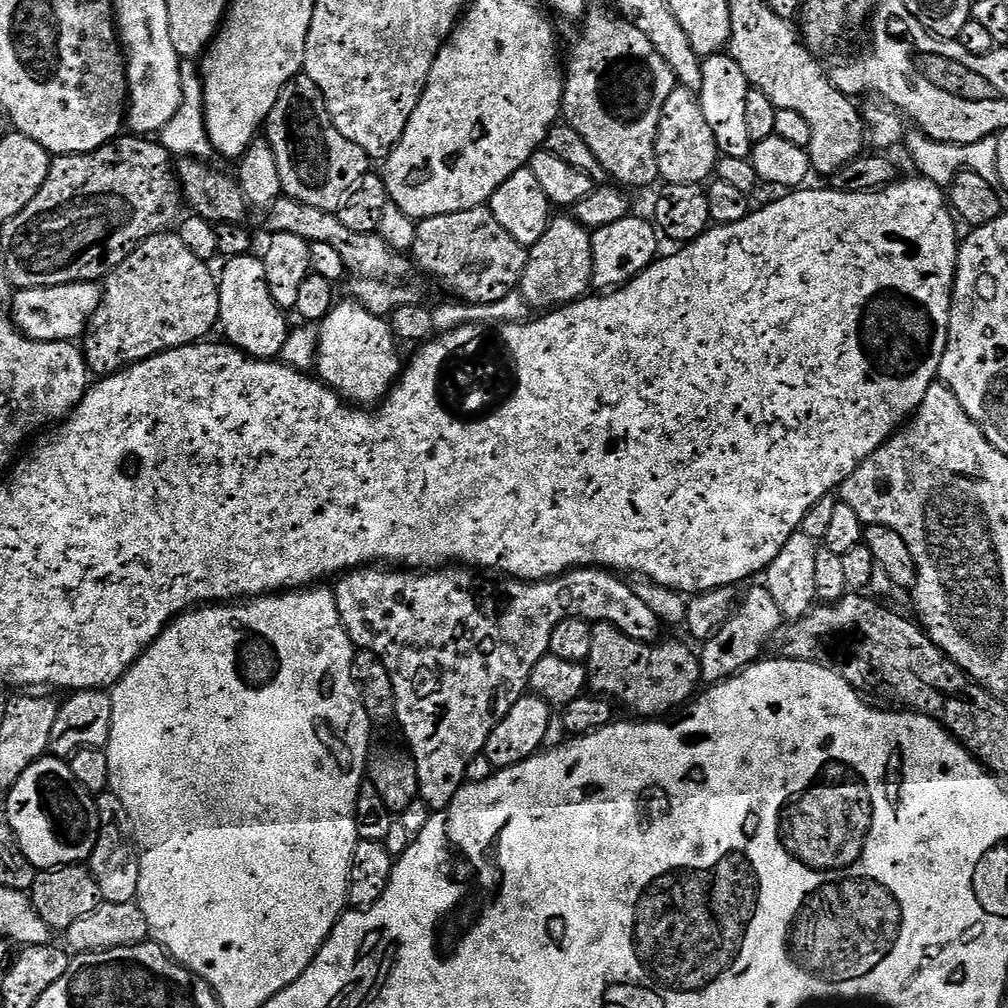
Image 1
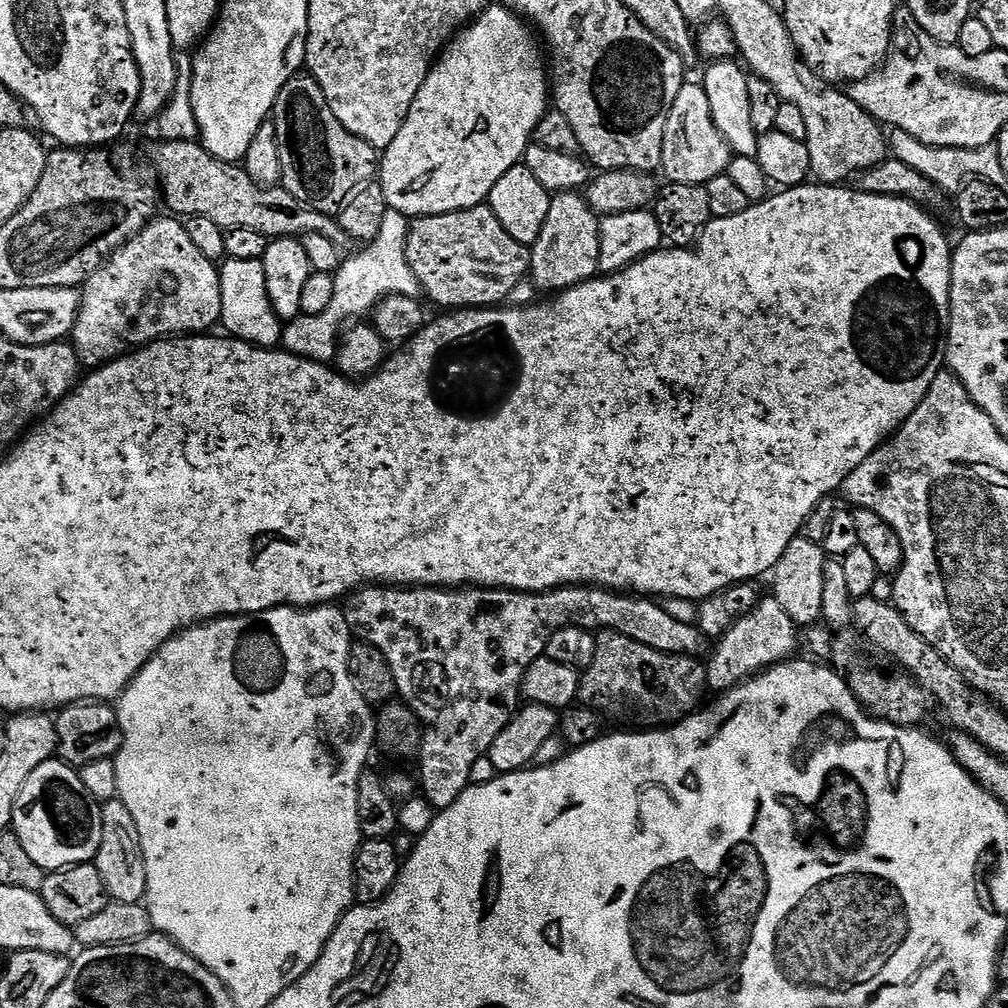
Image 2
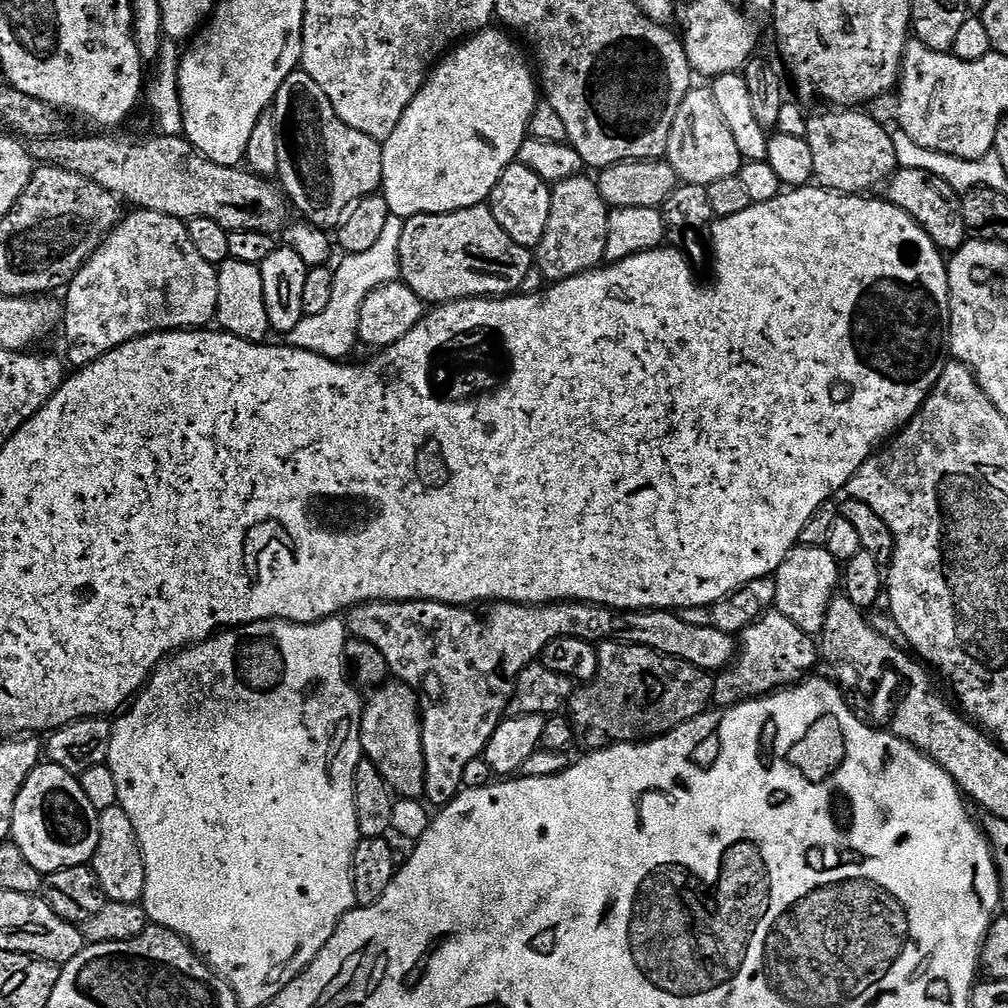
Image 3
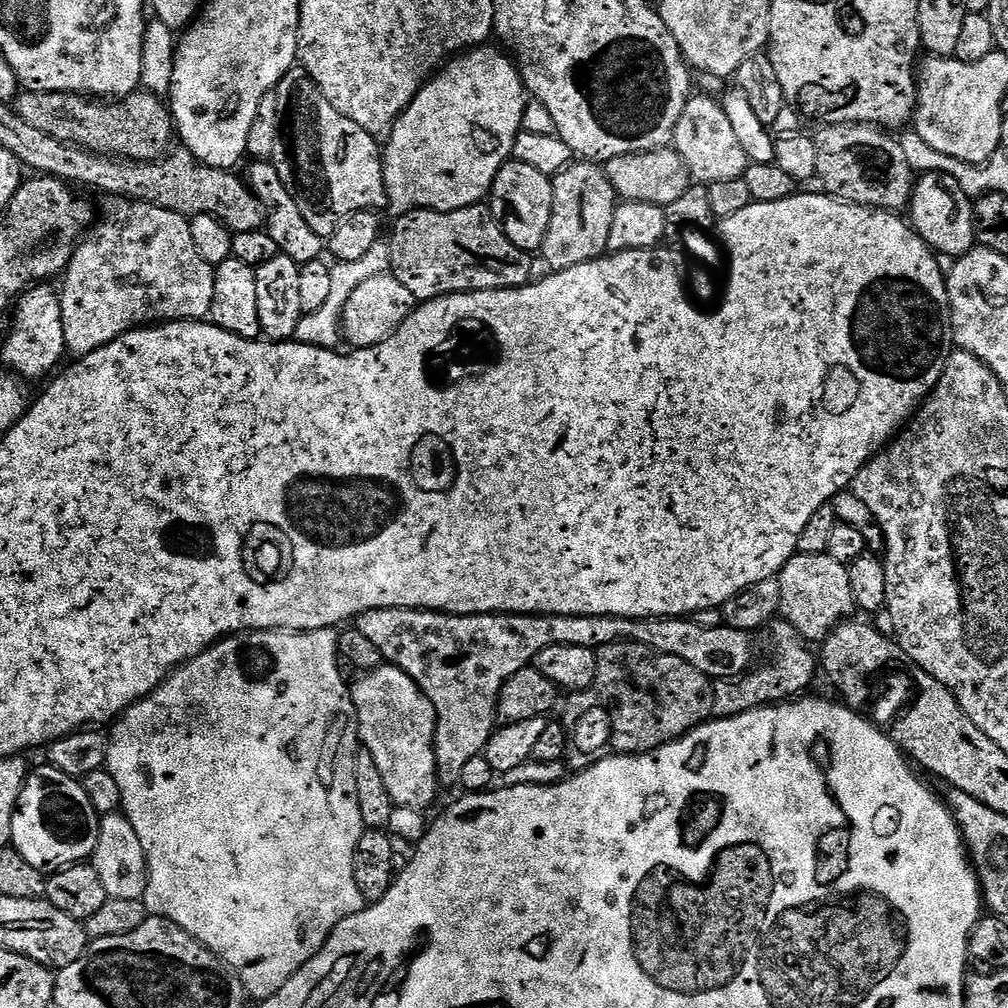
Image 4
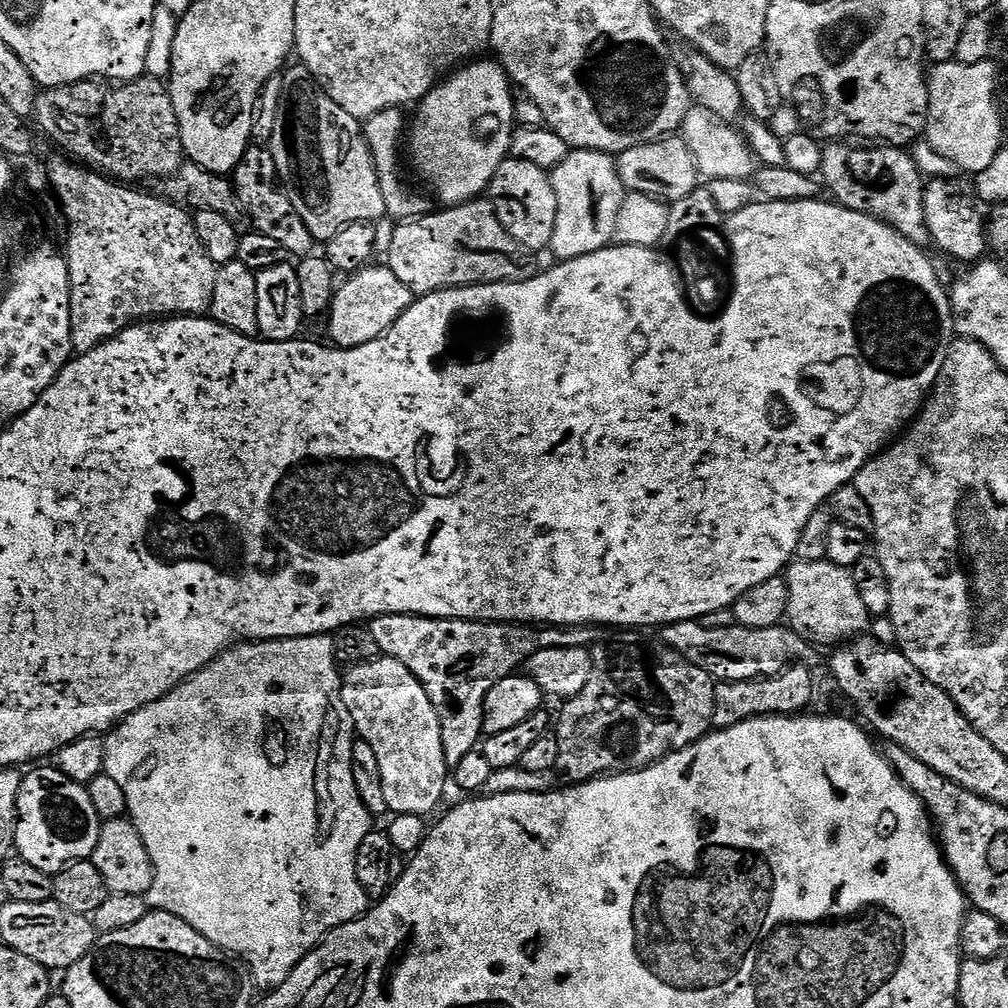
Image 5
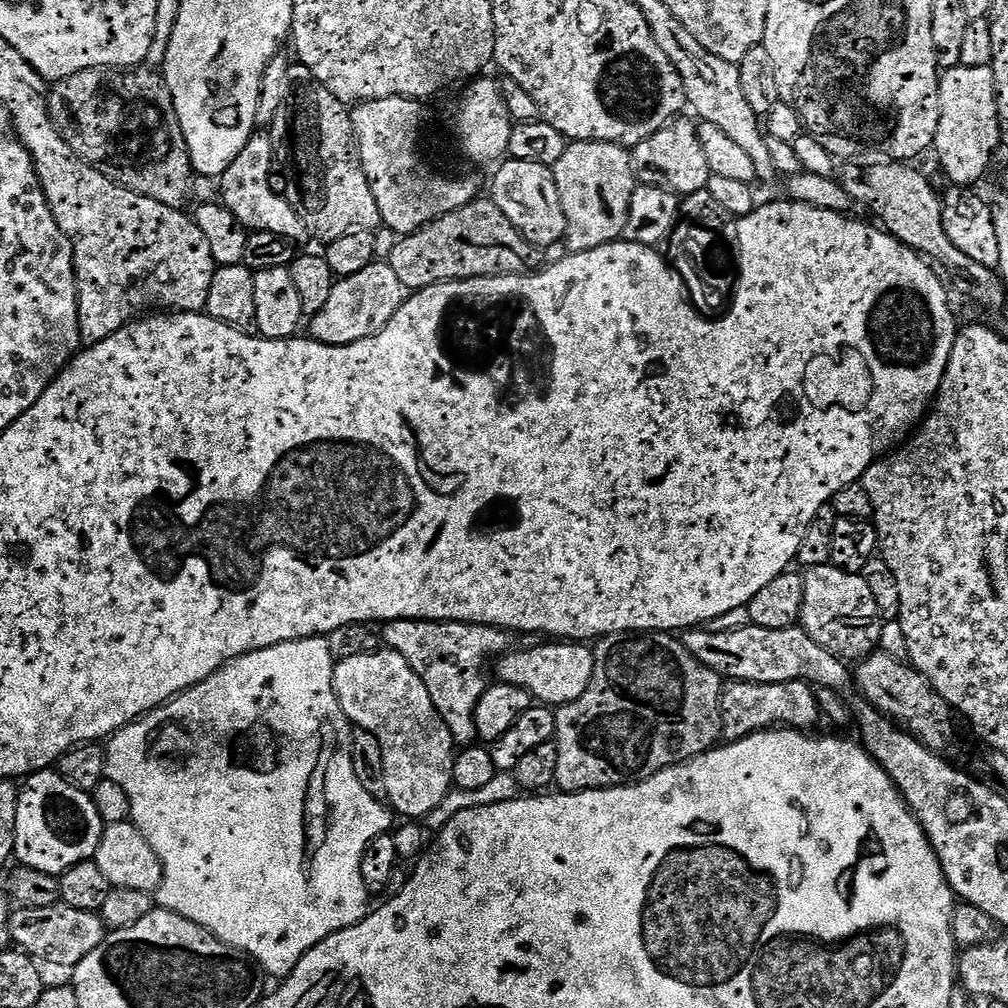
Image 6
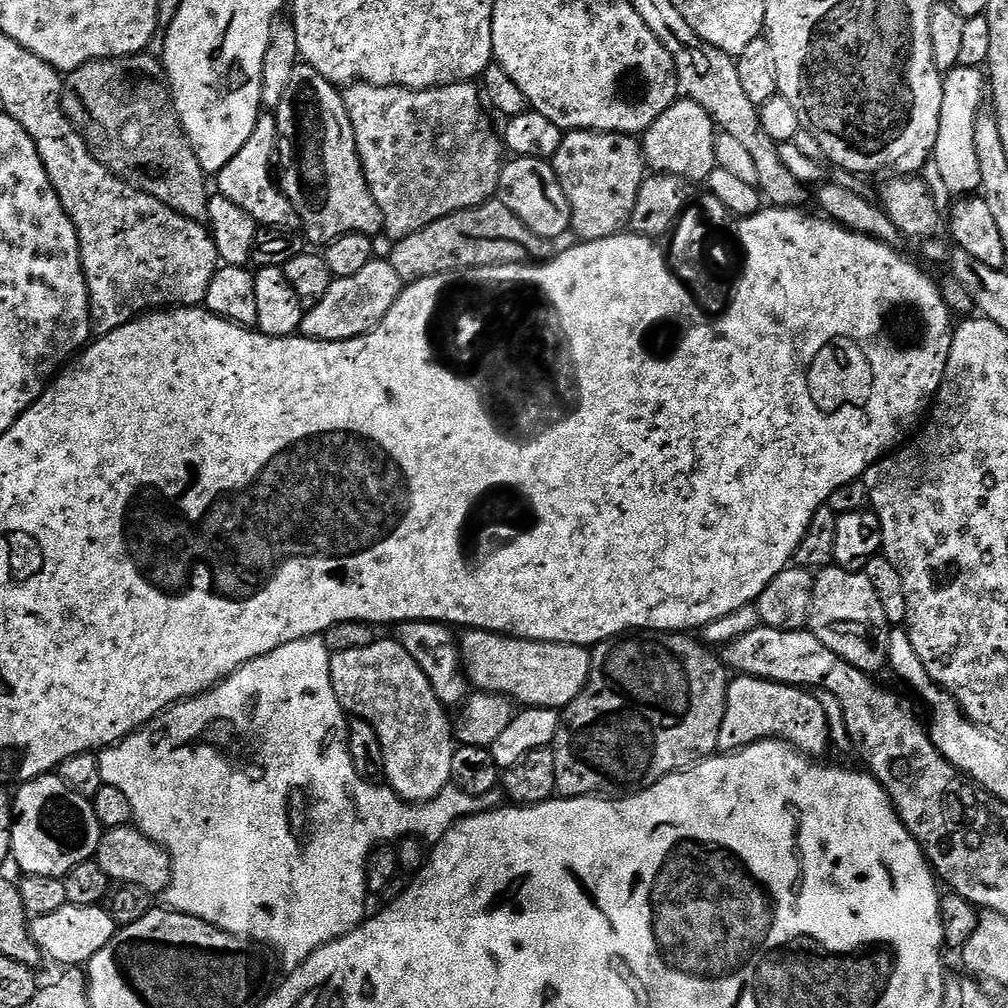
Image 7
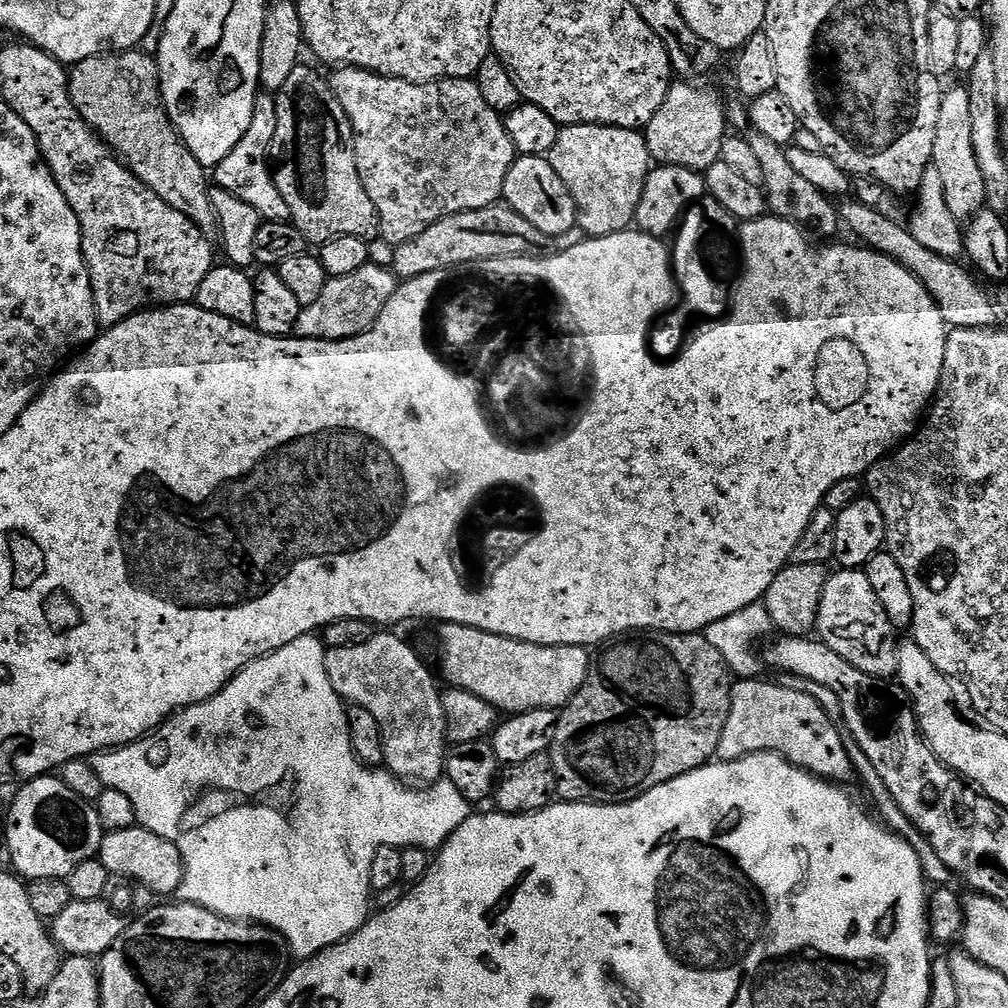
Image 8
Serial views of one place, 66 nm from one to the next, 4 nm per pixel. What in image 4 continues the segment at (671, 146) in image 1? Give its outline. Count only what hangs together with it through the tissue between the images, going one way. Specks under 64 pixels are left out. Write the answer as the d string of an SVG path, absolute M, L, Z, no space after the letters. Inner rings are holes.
M693 95L686 102L686 110L682 110L682 118L678 118L674 137L676 152L684 159L693 181L701 185L739 180L750 163L746 150L742 148L742 142L738 142L738 134L734 134L730 118L726 118L723 103L711 95L703 95Z

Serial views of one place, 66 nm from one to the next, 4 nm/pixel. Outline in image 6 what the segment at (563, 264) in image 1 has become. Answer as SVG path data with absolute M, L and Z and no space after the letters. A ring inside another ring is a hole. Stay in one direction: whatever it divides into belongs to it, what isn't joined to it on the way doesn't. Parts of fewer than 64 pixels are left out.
M578 140L569 143L562 158L558 158L551 170L558 186L558 198L562 198L562 210L566 214L564 240L569 253L617 243L624 234L630 198L638 187L636 175L632 173L629 149L622 144Z

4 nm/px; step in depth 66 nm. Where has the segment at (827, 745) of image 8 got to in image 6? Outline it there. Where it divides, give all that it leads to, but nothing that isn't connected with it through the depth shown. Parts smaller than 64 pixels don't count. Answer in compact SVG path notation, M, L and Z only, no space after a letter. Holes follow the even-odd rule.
M795 680L794 682L782 682L781 684L746 684L743 682L732 682L725 687L724 697L722 698L722 730L724 731L723 739L725 741L731 742L734 740L741 740L746 738L750 734L759 732L761 730L767 730L773 726L787 726L797 730L812 730L816 723L819 722L821 716L822 720L822 709L820 702L817 696L817 693L814 691L813 685L810 685L805 682L805 680Z

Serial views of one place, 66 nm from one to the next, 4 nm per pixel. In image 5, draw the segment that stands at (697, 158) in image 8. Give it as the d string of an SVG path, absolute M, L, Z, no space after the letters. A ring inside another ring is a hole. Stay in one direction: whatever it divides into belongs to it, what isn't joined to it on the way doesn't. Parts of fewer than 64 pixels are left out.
M680 134L665 136L662 140L655 140L619 153L616 168L628 192L656 196L665 202L686 198L686 194L693 192L702 180L699 170L696 169L692 146Z

